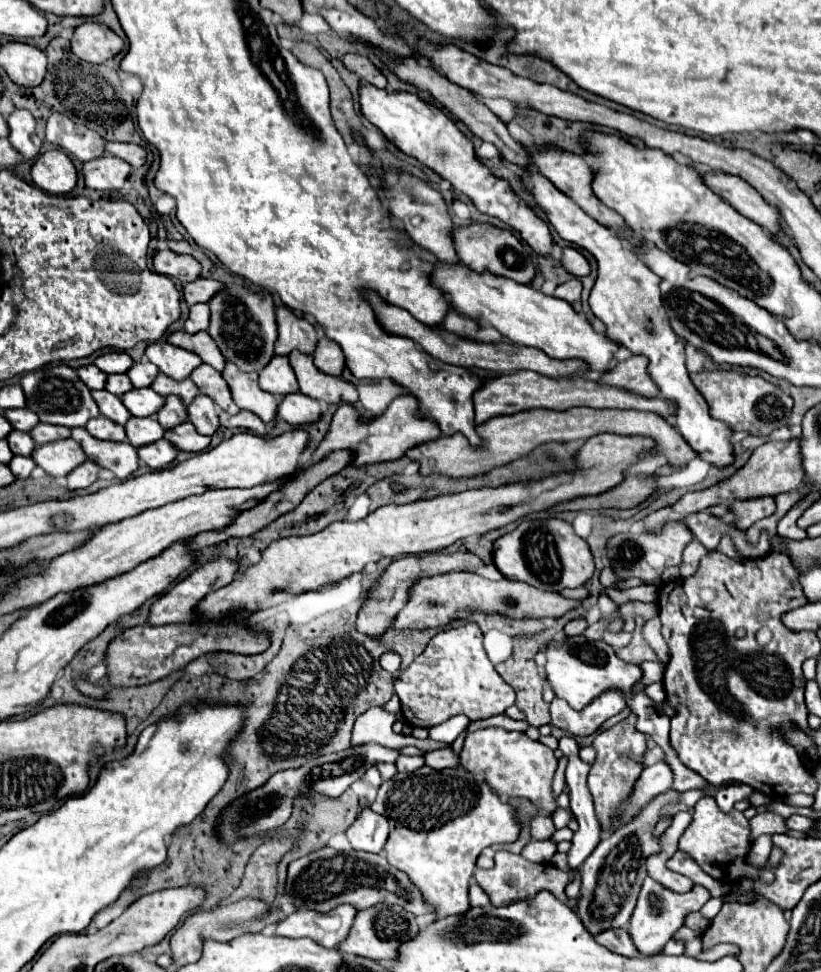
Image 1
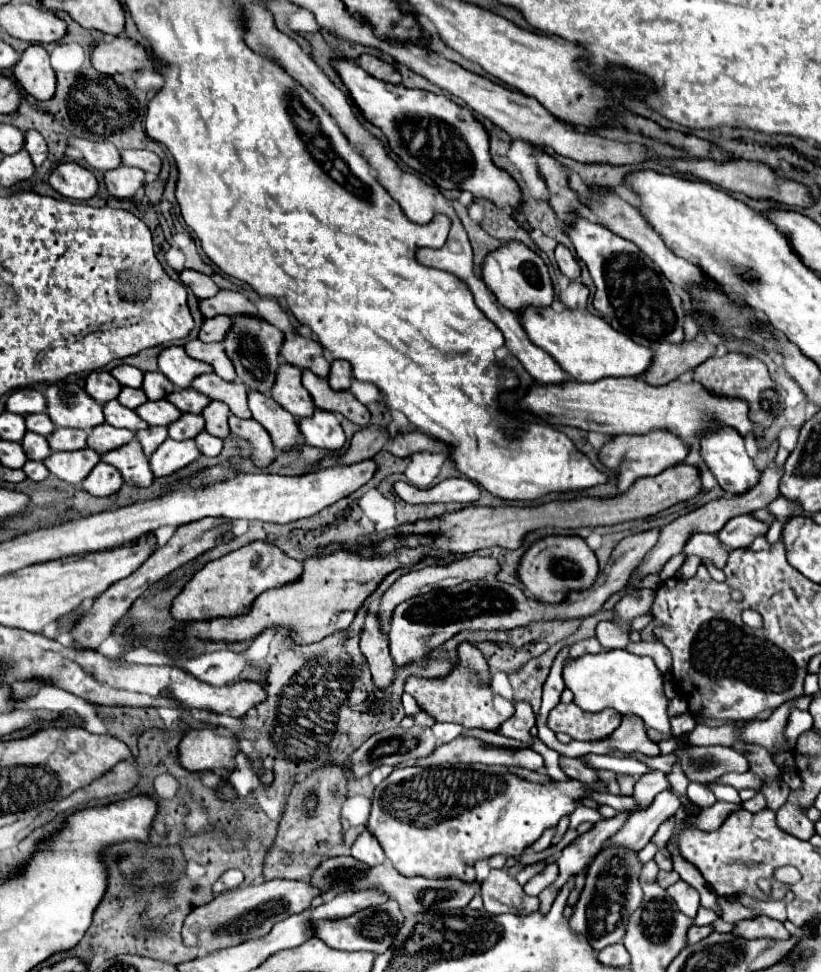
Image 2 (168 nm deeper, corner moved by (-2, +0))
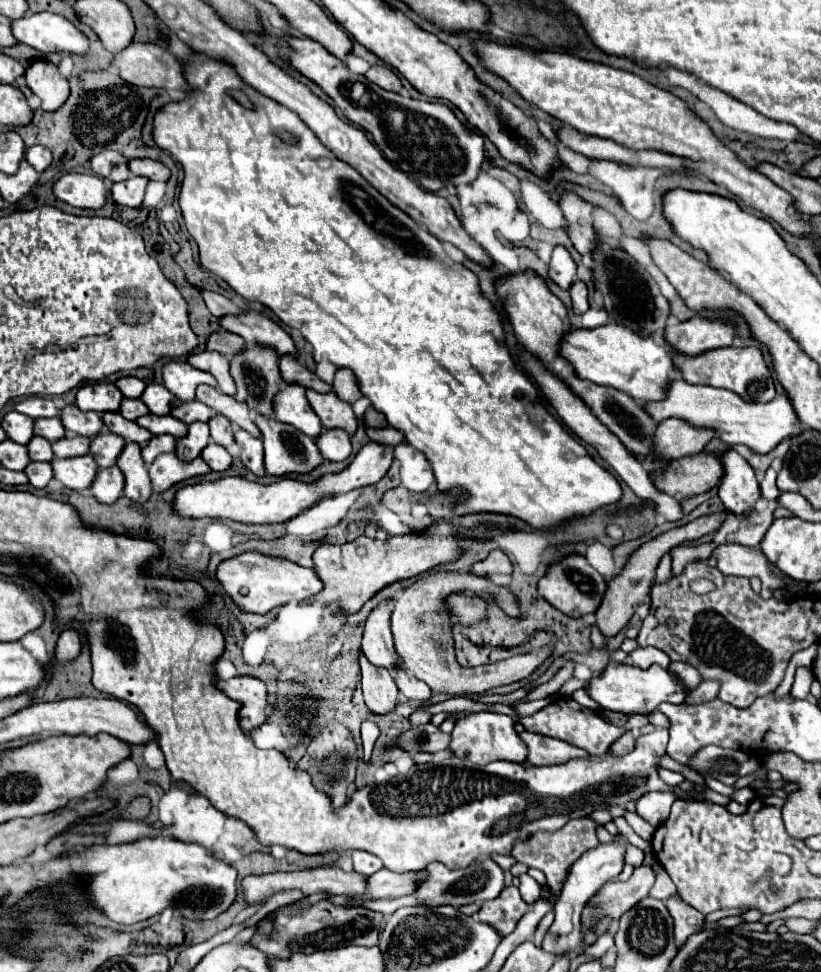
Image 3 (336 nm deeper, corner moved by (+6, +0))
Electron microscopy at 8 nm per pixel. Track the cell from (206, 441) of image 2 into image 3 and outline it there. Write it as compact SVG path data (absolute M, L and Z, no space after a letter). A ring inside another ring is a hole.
M210 443L206 445L206 451L200 453L200 457L210 465L210 469L214 471L224 471L230 467L232 463L232 455L222 447L222 445L216 445L216 443Z

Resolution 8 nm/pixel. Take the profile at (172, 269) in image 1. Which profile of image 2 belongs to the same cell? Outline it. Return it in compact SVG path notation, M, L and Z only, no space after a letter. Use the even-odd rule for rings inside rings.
M184 269L184 271L180 271L180 279L184 281L184 285L188 285L188 287L194 291L194 295L196 295L198 299L214 297L214 295L220 291L220 287L218 287L208 275L198 273L198 271Z

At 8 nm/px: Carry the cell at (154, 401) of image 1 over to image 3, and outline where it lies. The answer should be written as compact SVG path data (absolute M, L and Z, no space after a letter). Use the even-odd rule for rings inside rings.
M148 413L148 415L138 417L136 423L146 427L154 435L160 435L160 433L170 433L172 437L184 437L186 435L186 425L182 425L182 421L178 421L172 415L154 417L154 413Z

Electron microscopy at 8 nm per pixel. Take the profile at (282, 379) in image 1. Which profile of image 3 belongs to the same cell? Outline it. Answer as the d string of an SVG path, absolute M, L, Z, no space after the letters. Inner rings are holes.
M284 385L278 391L278 397L274 397L274 419L290 423L310 437L316 437L322 429L318 415L306 401L302 385Z

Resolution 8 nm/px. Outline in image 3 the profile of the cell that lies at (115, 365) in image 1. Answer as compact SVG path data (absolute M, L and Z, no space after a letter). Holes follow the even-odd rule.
M120 377L116 381L116 387L124 393L124 397L132 397L134 399L134 397L142 395L146 383L142 379L136 379L136 377Z

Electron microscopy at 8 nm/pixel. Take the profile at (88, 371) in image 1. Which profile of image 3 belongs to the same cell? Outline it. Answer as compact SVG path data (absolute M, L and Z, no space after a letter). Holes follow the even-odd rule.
M88 383L78 389L76 405L82 411L118 411L122 393L114 383Z

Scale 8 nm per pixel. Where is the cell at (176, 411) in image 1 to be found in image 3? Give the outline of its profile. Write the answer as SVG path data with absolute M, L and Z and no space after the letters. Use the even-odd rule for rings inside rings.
M194 423L188 425L186 437L176 439L176 455L182 457L182 461L190 461L200 455L200 451L210 443L208 435L208 425L206 423Z

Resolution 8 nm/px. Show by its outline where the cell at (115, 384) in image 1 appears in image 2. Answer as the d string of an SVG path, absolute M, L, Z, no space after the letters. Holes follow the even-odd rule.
M122 389L122 393L118 395L118 401L128 407L128 409L136 409L142 403L146 403L146 395L142 393L142 389Z

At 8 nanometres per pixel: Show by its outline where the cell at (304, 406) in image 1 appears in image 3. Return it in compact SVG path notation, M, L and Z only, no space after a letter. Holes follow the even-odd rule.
M322 429L322 433L314 439L316 447L320 449L324 459L330 461L344 461L352 453L350 437L348 433L342 433L340 429Z

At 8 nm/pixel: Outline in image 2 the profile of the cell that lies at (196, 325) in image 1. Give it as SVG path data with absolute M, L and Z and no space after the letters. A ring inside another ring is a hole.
M212 317L204 319L202 329L200 329L200 341L204 343L214 343L214 341L224 341L226 333L232 329L234 321L230 317Z

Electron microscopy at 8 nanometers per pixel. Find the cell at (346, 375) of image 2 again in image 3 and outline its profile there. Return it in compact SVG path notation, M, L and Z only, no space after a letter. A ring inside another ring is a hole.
M336 369L332 389L342 401L348 401L348 403L354 403L356 399L362 397L362 393L358 389L358 383L356 383L356 377L350 369Z

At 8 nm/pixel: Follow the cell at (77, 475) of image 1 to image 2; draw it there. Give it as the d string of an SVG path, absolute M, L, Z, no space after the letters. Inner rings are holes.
M98 463L90 477L86 477L86 481L82 481L82 489L88 491L90 495L96 497L108 497L120 491L124 479L120 475L120 471L108 463Z

